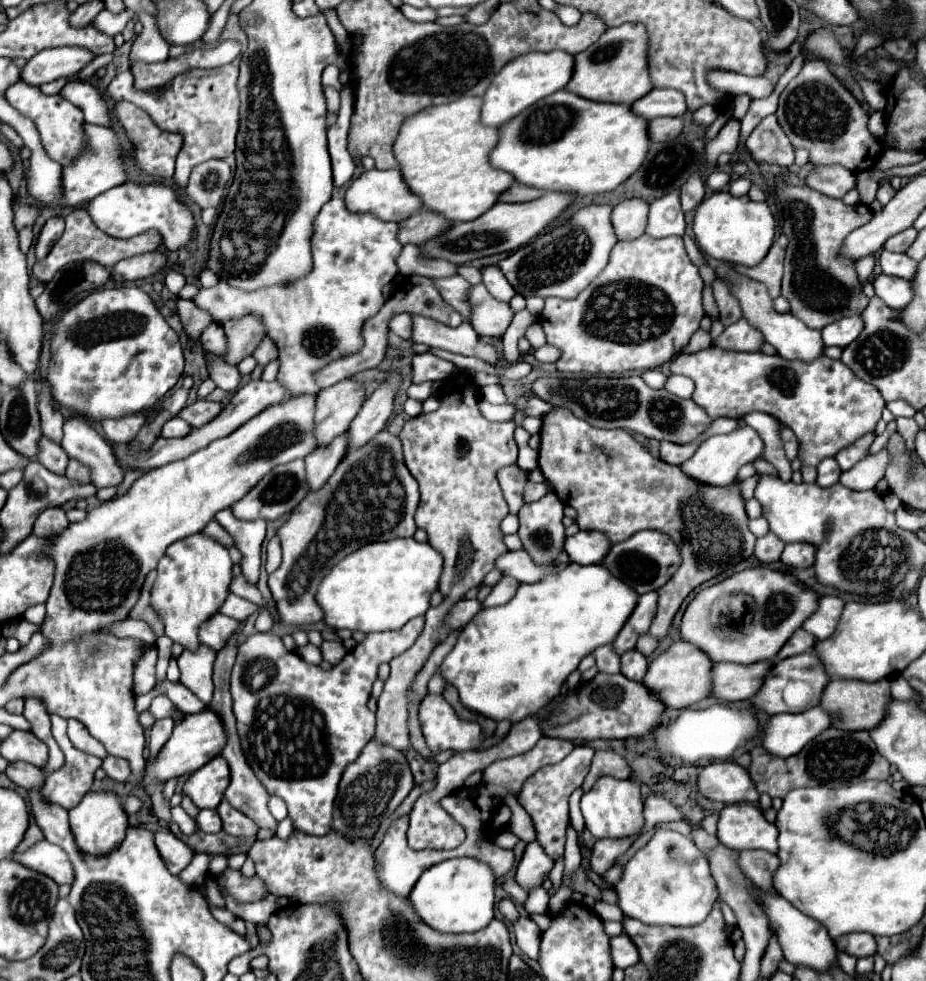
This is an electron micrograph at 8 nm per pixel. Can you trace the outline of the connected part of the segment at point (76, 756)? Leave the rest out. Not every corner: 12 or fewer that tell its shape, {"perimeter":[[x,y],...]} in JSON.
{"perimeter":[[52,714],[52,734],[66,764],[46,776],[40,794],[68,810],[90,790],[102,760],[76,750],[66,720]]}

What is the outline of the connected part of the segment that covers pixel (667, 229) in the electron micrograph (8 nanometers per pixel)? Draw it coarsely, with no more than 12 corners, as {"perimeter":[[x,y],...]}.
{"perimeter":[[680,188],[650,204],[652,238],[682,236]]}

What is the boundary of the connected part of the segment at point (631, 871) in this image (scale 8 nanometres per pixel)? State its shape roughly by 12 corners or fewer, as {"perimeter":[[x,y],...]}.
{"perimeter":[[658,830],[626,862],[618,906],[694,926],[718,900],[692,838]]}

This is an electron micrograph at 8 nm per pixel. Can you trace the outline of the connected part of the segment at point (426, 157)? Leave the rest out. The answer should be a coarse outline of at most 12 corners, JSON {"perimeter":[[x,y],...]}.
{"perimeter":[[462,96],[402,122],[392,146],[422,208],[484,214],[514,184],[498,128]]}

